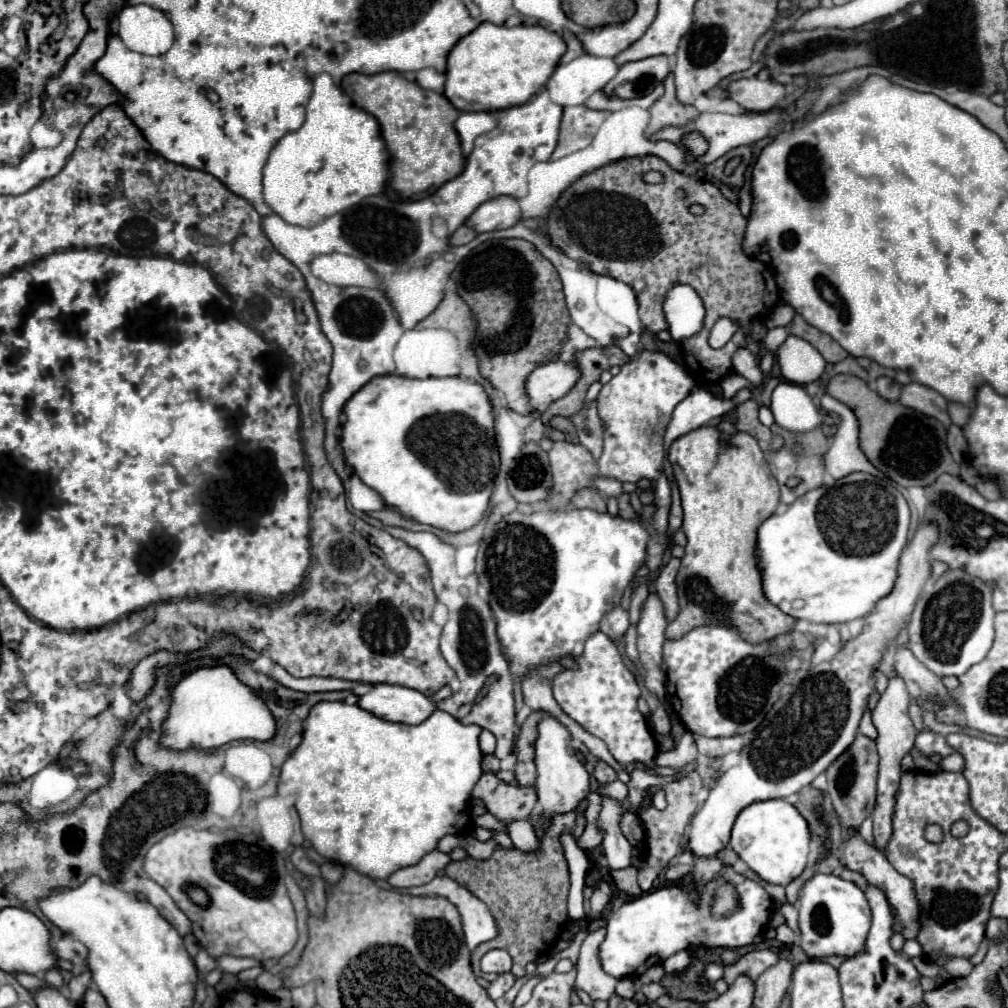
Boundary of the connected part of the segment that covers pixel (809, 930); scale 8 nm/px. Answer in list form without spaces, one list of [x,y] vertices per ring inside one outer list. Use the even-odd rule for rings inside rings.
[[[816,874],[810,878],[798,898],[798,928],[800,928],[800,948],[810,958],[844,956],[852,958],[864,952],[866,934],[870,930],[872,912],[864,892],[834,874]]]

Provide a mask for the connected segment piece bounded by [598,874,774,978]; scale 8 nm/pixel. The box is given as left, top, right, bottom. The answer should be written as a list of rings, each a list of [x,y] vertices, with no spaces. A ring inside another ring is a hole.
[[[728,874],[718,880],[704,884],[702,890],[696,884],[686,886],[662,886],[652,892],[644,892],[634,900],[626,900],[606,924],[606,938],[600,944],[598,958],[606,974],[614,978],[642,976],[648,968],[662,964],[668,956],[686,950],[688,946],[706,948],[740,948],[754,942],[754,938],[764,930],[774,912],[774,900],[768,892],[754,880],[740,878],[738,874]],[[724,884],[734,884],[740,896],[740,908],[726,916],[714,916],[710,904]]]

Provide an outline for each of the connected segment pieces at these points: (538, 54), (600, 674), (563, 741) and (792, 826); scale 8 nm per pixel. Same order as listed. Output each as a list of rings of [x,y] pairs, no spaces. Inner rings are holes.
[[[484,22],[452,48],[444,96],[462,112],[494,112],[520,106],[548,82],[564,52],[564,38],[542,26],[504,28]]]
[[[598,632],[586,642],[584,654],[578,656],[576,662],[576,670],[564,670],[554,680],[554,698],[562,710],[590,734],[602,738],[618,762],[630,764],[638,760],[654,766],[658,748],[644,716],[636,708],[640,688],[634,674],[622,662],[618,644],[614,644],[614,640],[610,640],[604,632]]]
[[[544,718],[538,724],[538,740],[536,740],[536,768],[538,768],[538,780],[536,780],[536,794],[538,802],[544,808],[546,818],[552,818],[556,814],[566,814],[576,810],[576,806],[588,798],[590,794],[590,774],[586,772],[584,764],[576,758],[576,752],[570,744],[570,732],[566,726],[562,726],[556,718]]]
[[[762,800],[746,806],[732,828],[730,840],[734,852],[766,882],[790,884],[802,874],[810,854],[810,830],[808,822],[800,816],[798,808],[788,800]]]

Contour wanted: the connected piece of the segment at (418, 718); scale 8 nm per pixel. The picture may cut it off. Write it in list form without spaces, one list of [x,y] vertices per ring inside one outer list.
[[[376,684],[358,704],[378,718],[402,724],[422,724],[436,710],[436,704],[422,692],[394,684]]]

